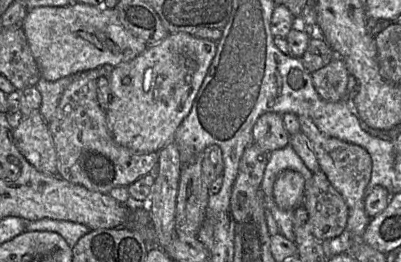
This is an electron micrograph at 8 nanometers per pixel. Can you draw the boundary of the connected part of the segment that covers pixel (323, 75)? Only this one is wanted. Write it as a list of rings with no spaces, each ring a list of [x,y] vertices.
[[[337,53],[335,55],[326,66],[311,73],[316,92],[328,102],[337,102],[345,98],[349,78],[344,61]]]

